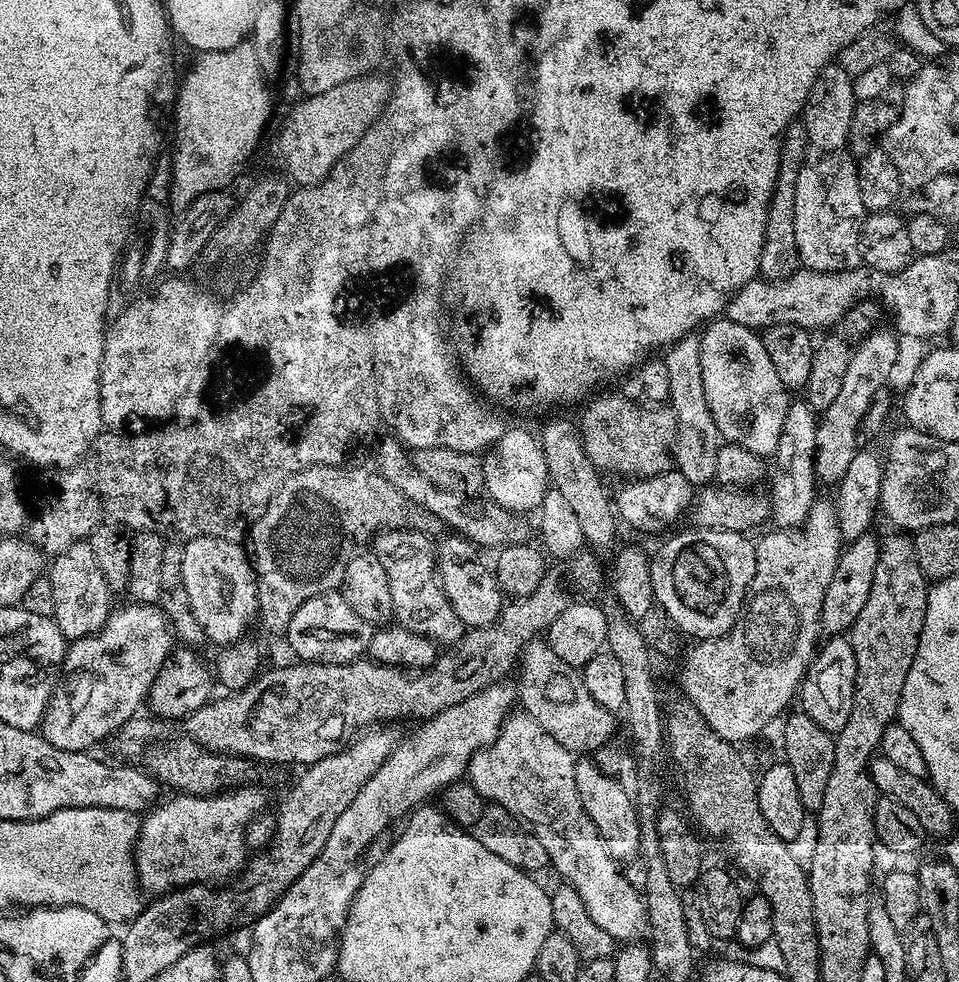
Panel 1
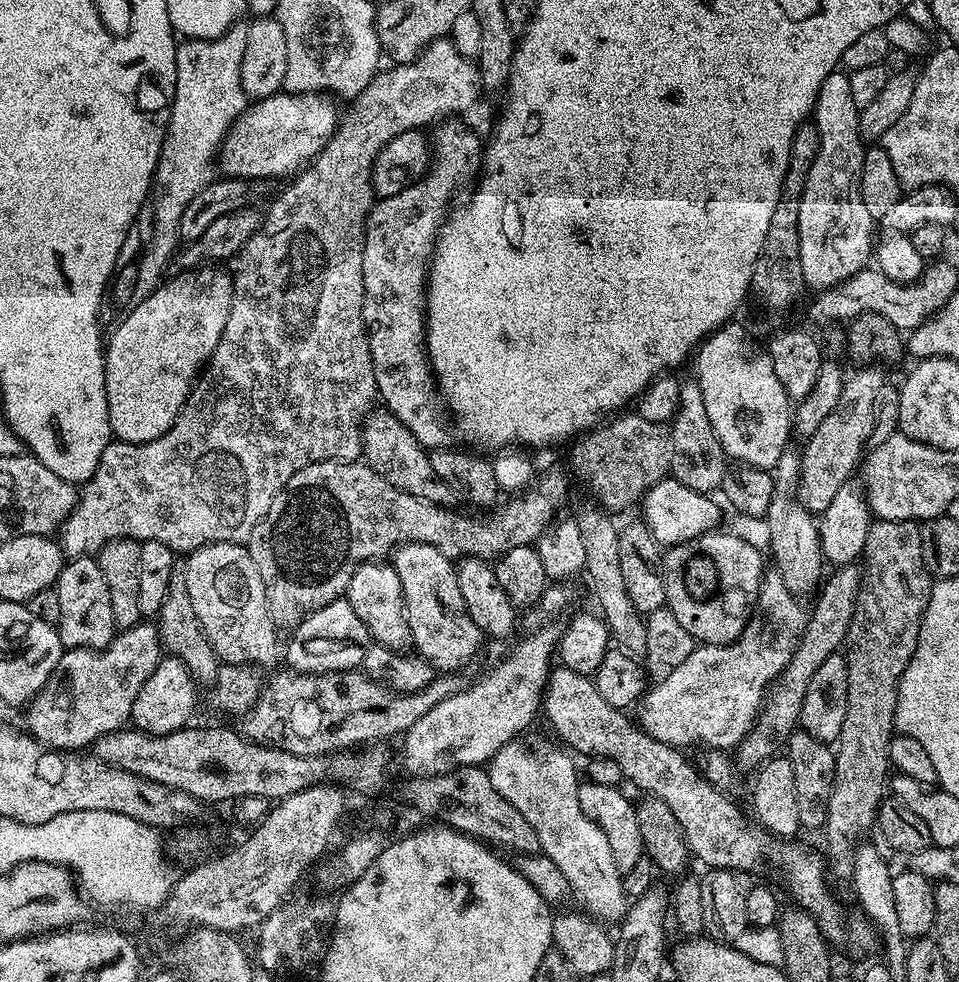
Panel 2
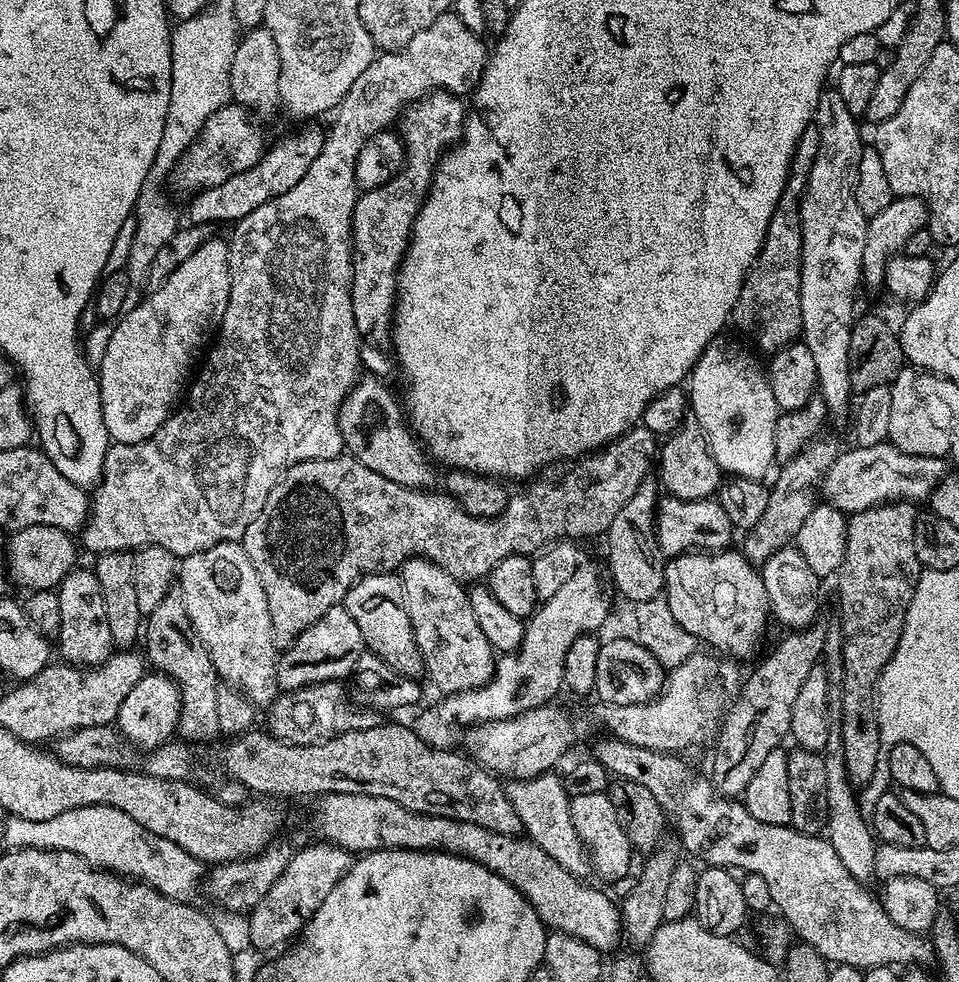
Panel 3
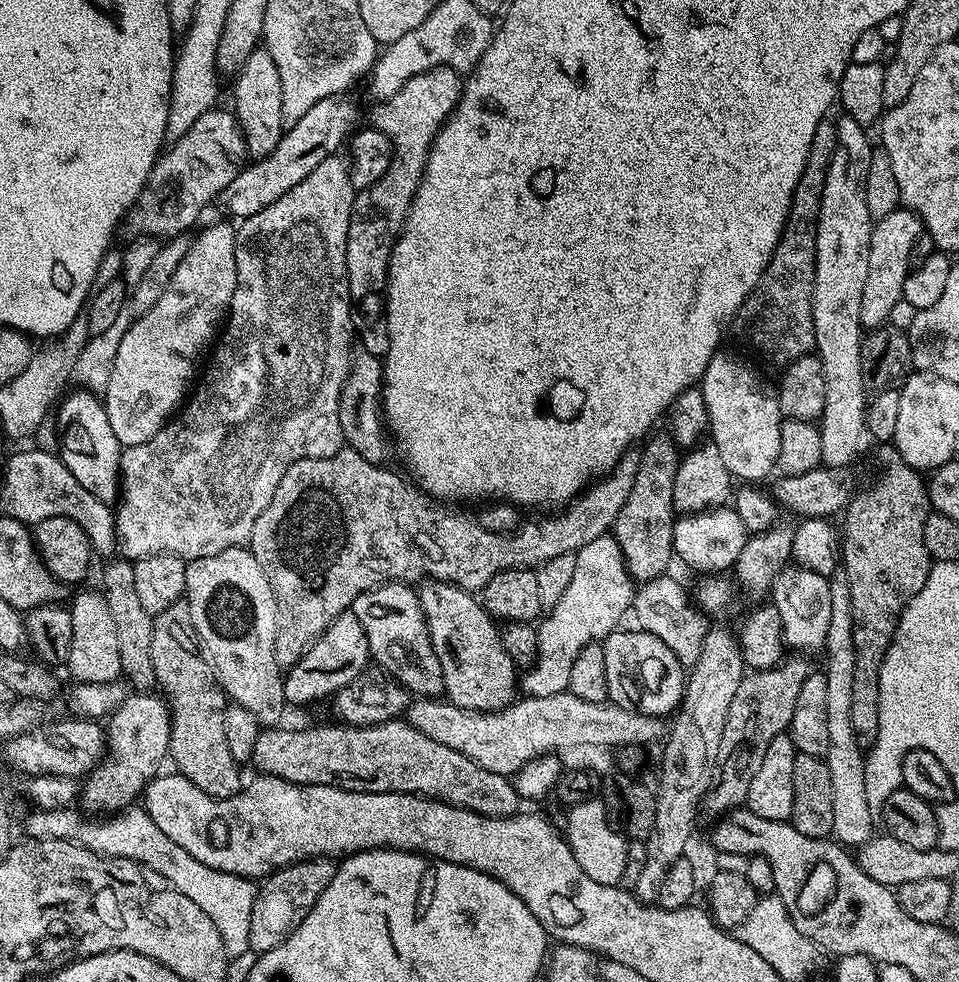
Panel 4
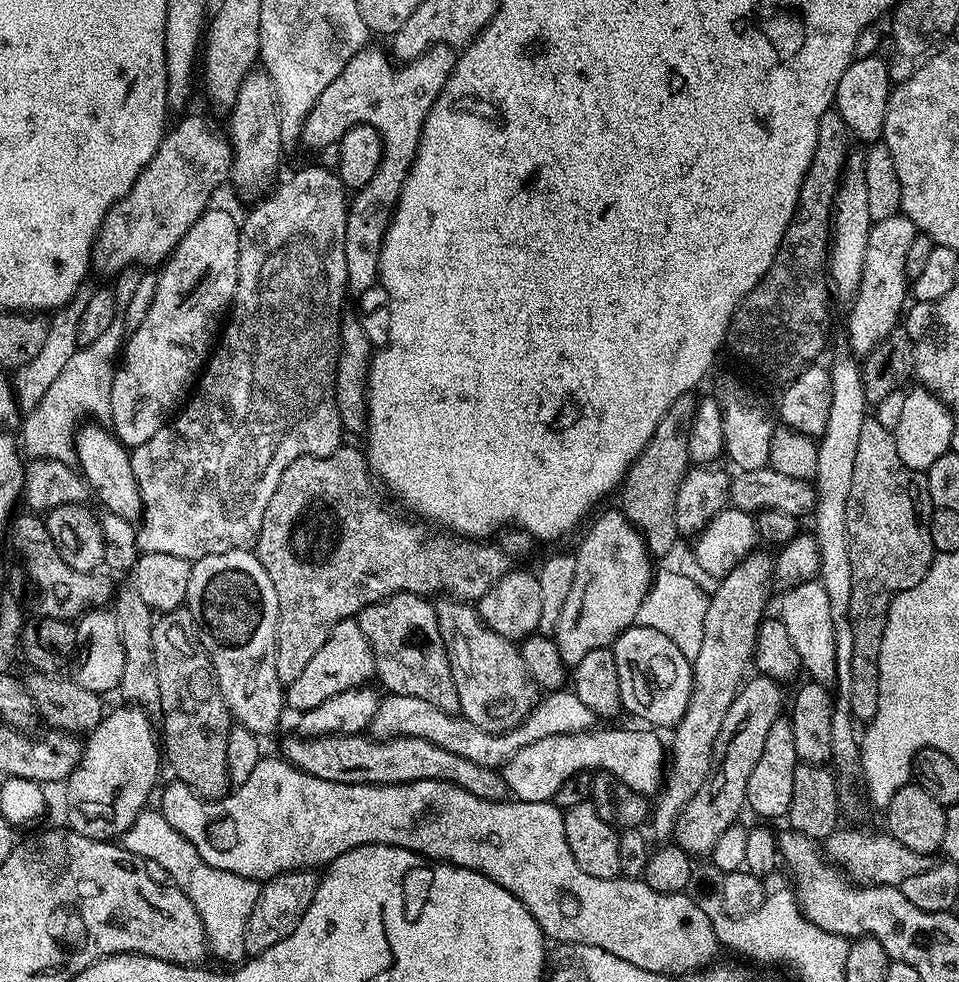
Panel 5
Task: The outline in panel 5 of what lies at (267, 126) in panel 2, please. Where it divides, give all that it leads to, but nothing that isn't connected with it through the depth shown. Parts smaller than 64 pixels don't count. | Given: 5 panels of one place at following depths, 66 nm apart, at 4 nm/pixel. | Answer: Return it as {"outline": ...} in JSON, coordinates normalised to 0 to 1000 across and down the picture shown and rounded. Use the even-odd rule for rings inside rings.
{"outline":[[[196,118],[184,127],[178,127],[171,144],[165,149],[161,161],[144,177],[140,189],[111,218],[106,230],[96,247],[95,272],[108,281],[120,283],[132,273],[167,271],[178,261],[186,246],[206,226],[206,222],[216,216],[222,207],[221,199],[233,189],[242,178],[242,148],[239,140],[229,134],[213,118]]]}

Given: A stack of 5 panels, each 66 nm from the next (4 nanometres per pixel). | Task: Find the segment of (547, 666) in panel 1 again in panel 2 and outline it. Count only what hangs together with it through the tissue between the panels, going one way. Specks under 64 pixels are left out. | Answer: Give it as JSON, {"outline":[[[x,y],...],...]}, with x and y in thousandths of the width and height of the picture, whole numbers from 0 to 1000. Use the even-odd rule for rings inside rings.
{"outline":[[[587,678],[577,679],[571,685],[571,697],[565,710],[565,729],[571,732],[581,752],[593,758],[588,760],[597,767],[606,766],[609,772],[627,770],[644,776],[656,799],[659,797],[661,801],[668,802],[668,808],[685,811],[694,817],[694,821],[703,825],[707,841],[711,841],[718,869],[725,875],[727,872],[734,882],[758,884],[772,890],[790,883],[805,868],[806,856],[802,848],[779,830],[776,832],[771,821],[758,811],[760,808],[741,798],[731,783],[727,779],[725,782],[713,771],[716,769],[710,763],[678,752],[651,728],[648,722],[638,718],[638,714],[624,707],[614,689]]]}

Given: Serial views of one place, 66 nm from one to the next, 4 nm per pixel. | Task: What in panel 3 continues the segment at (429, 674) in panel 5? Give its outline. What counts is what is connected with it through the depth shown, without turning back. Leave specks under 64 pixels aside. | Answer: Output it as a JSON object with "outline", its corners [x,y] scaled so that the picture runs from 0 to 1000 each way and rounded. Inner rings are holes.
{"outline":[[[390,582],[387,587],[376,587],[375,592],[361,605],[357,616],[373,633],[373,642],[377,642],[383,663],[393,668],[395,675],[401,680],[415,682],[415,686],[438,690],[443,687],[442,666],[434,653],[434,646],[430,643],[429,627],[425,624],[425,617],[421,612],[421,592],[416,586],[407,582]]]}

